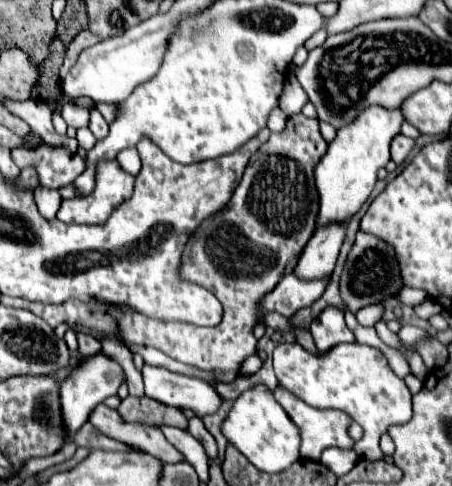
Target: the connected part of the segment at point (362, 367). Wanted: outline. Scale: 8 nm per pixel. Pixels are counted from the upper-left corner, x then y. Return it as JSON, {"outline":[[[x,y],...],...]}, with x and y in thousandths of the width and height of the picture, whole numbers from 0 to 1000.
{"outline":[[[624,706],[606,718],[606,763],[619,792],[681,833],[699,842],[752,842],[774,854],[805,883],[805,899],[783,916],[783,928],[814,949],[841,949],[850,940],[836,920],[841,895],[863,874],[898,870],[912,858],[912,811],[894,782],[863,759],[845,722],[819,710],[761,706],[712,735],[695,735],[659,706]]]}

